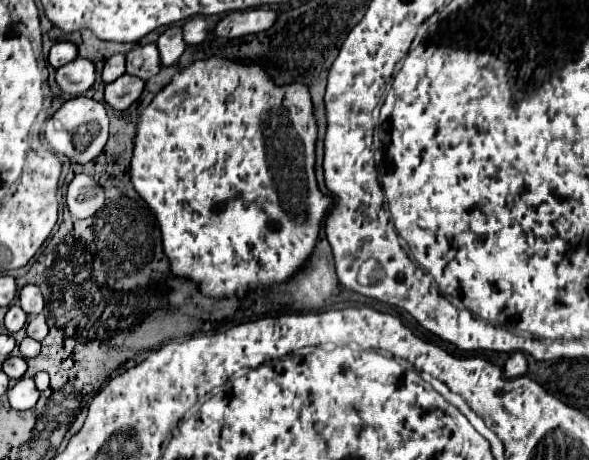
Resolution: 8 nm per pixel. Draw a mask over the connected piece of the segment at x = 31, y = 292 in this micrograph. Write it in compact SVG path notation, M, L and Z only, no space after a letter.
M25 285L21 291L19 291L19 305L21 309L29 315L29 317L35 317L43 311L45 303L43 303L43 295L39 291L37 285Z

